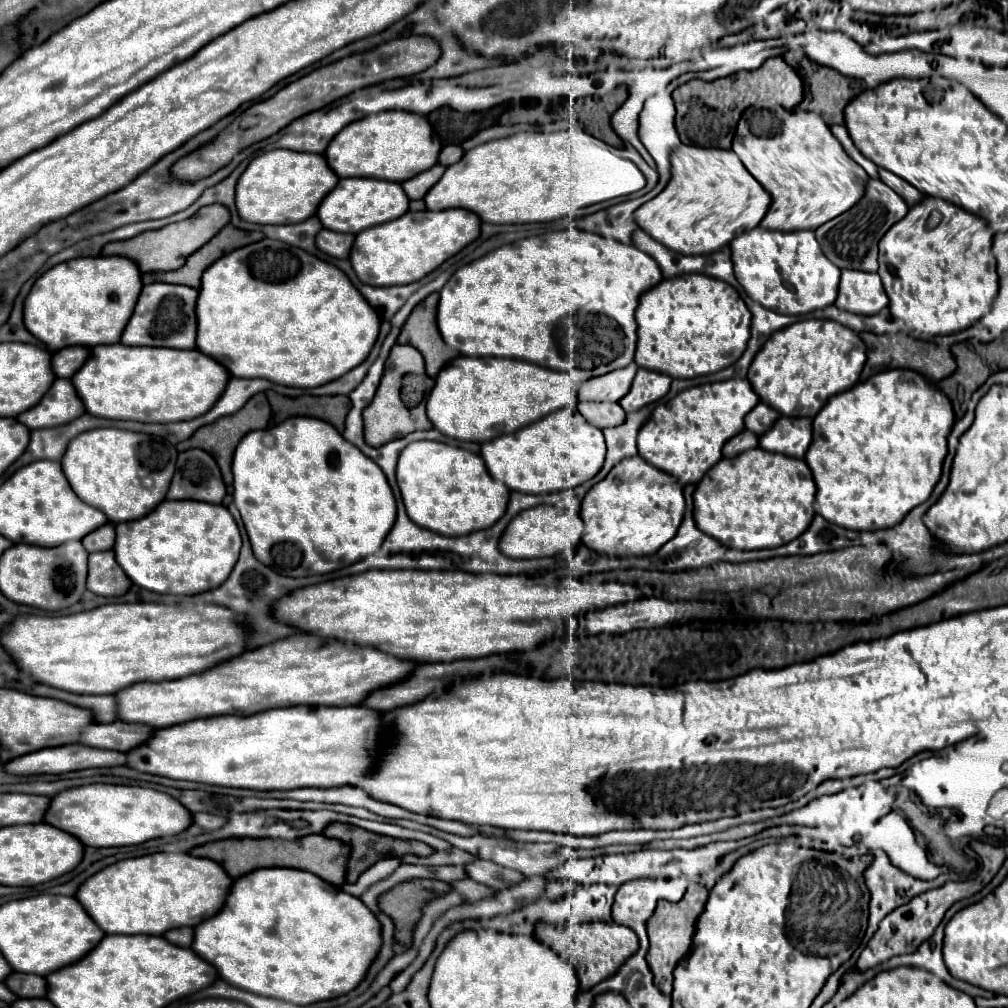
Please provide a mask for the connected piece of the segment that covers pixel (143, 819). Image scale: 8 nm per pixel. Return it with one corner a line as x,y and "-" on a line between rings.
88,784
58,792
50,798
44,822
56,826
76,838
84,846
132,846
160,836
174,836
192,824
192,814
184,810
172,796
124,784

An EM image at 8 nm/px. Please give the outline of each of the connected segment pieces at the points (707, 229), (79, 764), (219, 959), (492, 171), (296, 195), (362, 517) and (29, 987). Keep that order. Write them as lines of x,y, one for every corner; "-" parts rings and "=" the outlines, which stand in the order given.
678,146
672,156
672,176
666,188
644,206
640,206
634,214
636,224
656,238
660,244
676,250
678,254
712,254
722,246
728,246
736,236
748,232
758,226
770,206
770,194
752,178
752,174
744,168
740,158
732,154
732,150
720,148
698,148
698,146
=
66,744
58,748
44,748
40,752
24,754
8,762
6,770
10,774
64,774
84,768
102,768
102,766
122,766
126,764
126,752
100,750
92,746
=
258,868
232,882
232,894
216,918
196,926
192,950
220,970
222,980
252,994
296,1004
330,1000
354,990
380,950
380,922
360,898
334,888
312,872
294,868
=
564,130
552,134
520,132
468,150
460,162
446,168
440,182
432,186
432,190
424,196
424,202
428,210
464,208
478,214
482,222
490,224
528,224
574,216
574,212
584,206
598,204
618,196
628,196
632,192
642,190
644,184
646,178
634,162
620,158
612,152
610,146
580,130
=
270,150
256,156
236,184
236,210
252,224
304,222
316,214
322,198
336,186
338,176
328,168
324,156
292,150
=
288,418
278,426
272,426
266,430
254,430
254,432
246,434
234,452
232,472
234,472
234,504
242,514
248,538
252,542
252,550
260,562
264,562
268,568
276,570
282,576
298,578
298,576
326,574
326,572
334,572
344,566
350,566
352,562
358,562
358,560
366,558
368,554
374,554
382,546
388,530
394,526
394,520
396,520
396,500
392,496
392,490
390,490
388,480
384,478
384,472
380,470
380,466
376,466
376,462
372,462
368,456
364,456
348,440
344,440
332,424
318,420
318,418
308,418
308,420
=
12,972
4,984
18,996
18,998
42,998
46,996
46,980
38,974
20,974

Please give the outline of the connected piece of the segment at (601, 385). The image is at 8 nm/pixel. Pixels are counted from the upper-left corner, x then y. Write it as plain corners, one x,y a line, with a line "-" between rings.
632,362
624,370
614,370
612,374
604,374
600,378
591,378
580,386
578,400
618,402
630,390
630,384
636,376
636,370
638,370
638,364

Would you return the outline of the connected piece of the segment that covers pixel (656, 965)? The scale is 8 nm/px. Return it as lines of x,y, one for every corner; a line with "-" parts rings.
696,880
688,886
684,898
680,902
658,902
658,908
654,916
648,920
648,936
650,936
650,950
646,954
648,966
654,972
654,982
660,986
664,994
672,992
672,970
684,956
684,952
692,944
692,934
694,934
694,924
696,918
702,914
704,904
708,900
708,890
702,884
702,880

